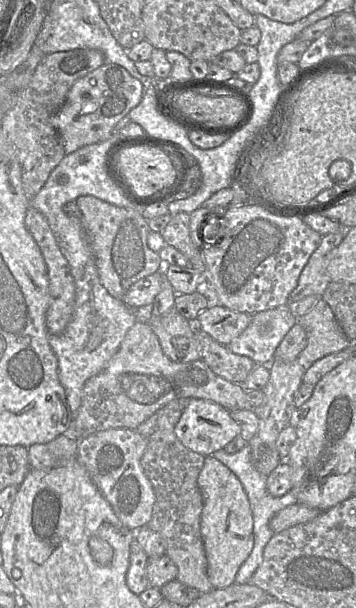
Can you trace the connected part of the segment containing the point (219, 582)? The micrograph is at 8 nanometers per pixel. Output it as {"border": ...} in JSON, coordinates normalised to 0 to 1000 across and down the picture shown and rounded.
{"border":[[[596,748],[576,752],[570,770],[553,786],[553,796],[570,817],[562,875],[581,919],[581,946],[601,969],[624,969],[657,959],[671,934],[697,918],[713,898],[711,849],[702,826],[669,785]]]}

